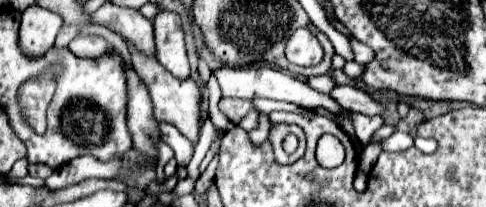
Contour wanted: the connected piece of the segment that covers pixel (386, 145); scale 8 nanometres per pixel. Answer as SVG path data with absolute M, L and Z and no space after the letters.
M396 131L392 137L382 141L384 151L406 151L414 147L414 135L408 131Z

